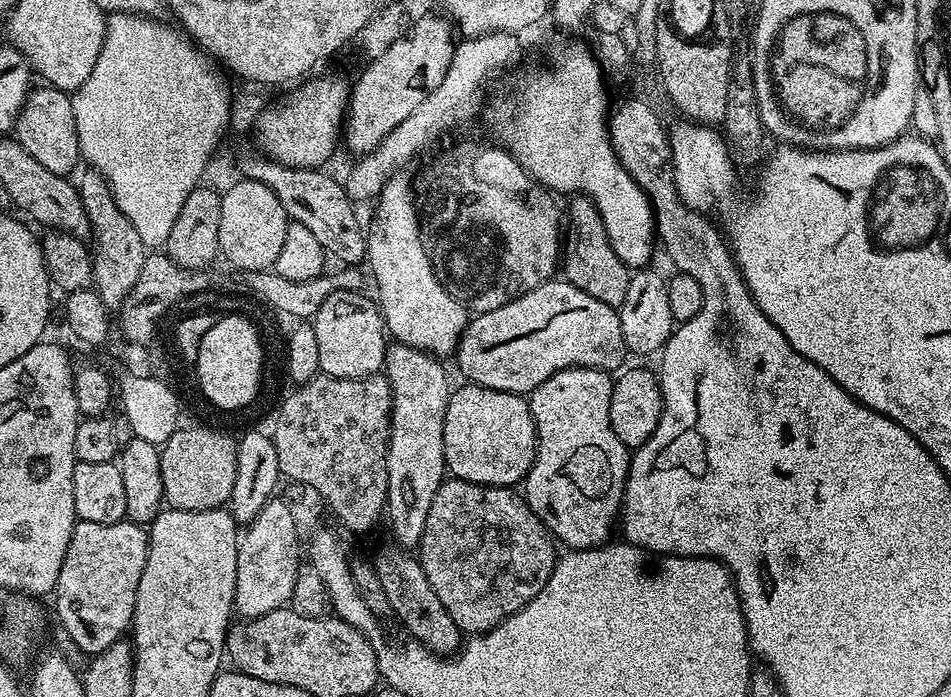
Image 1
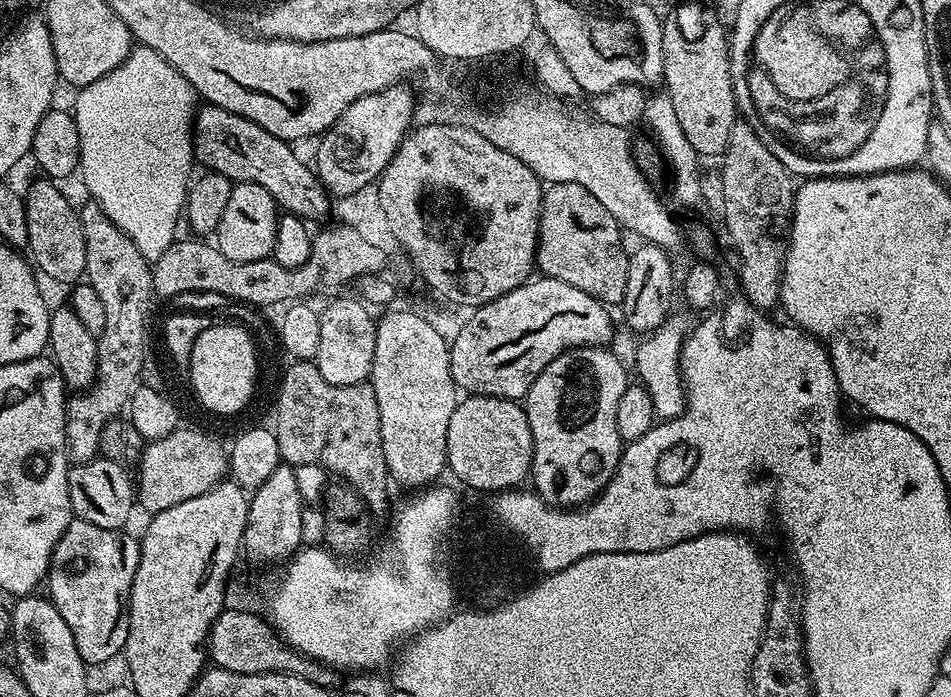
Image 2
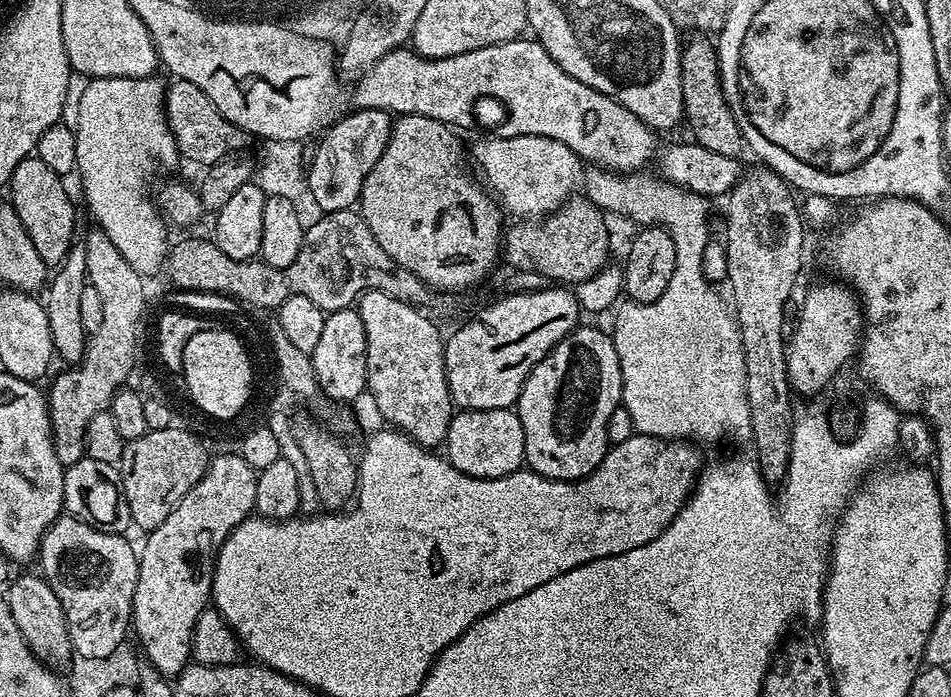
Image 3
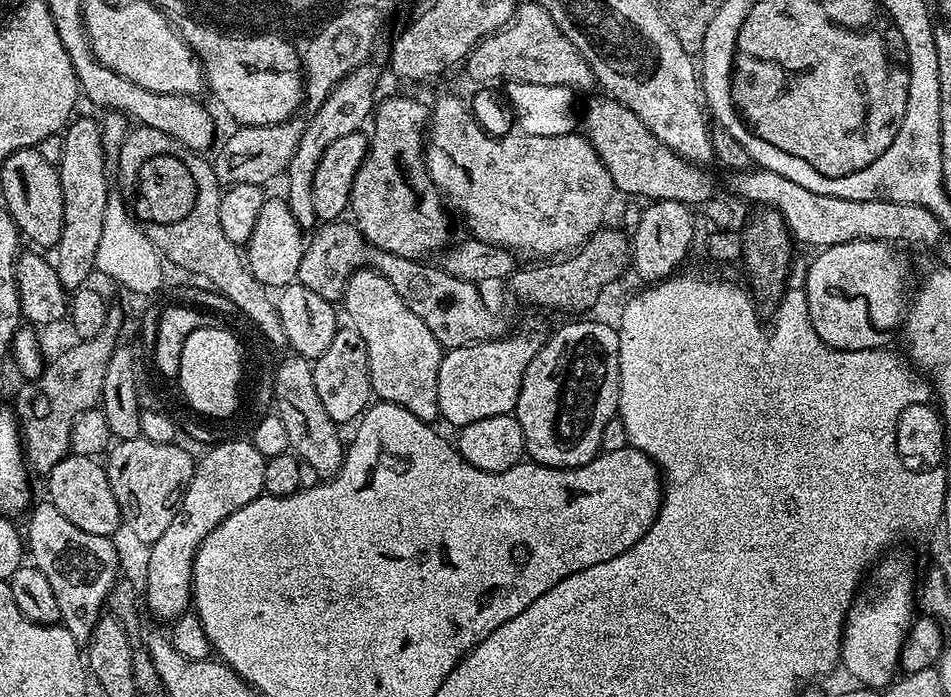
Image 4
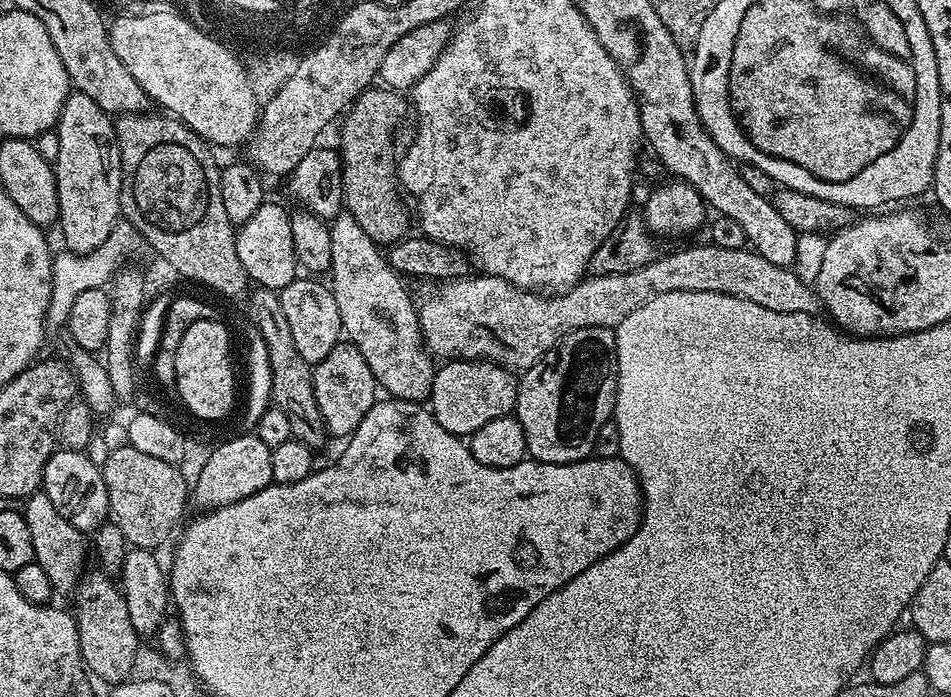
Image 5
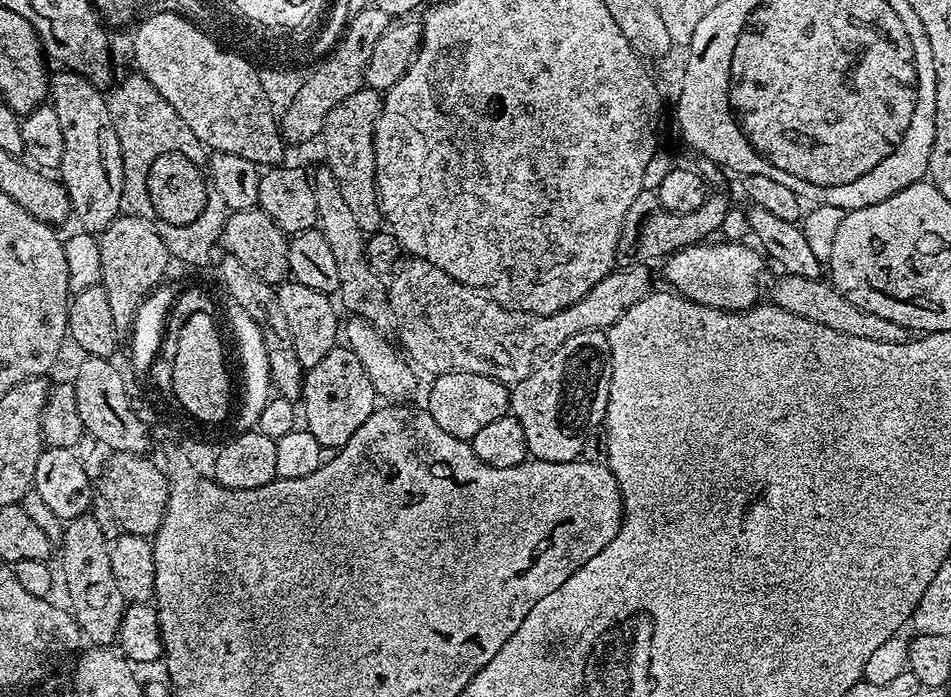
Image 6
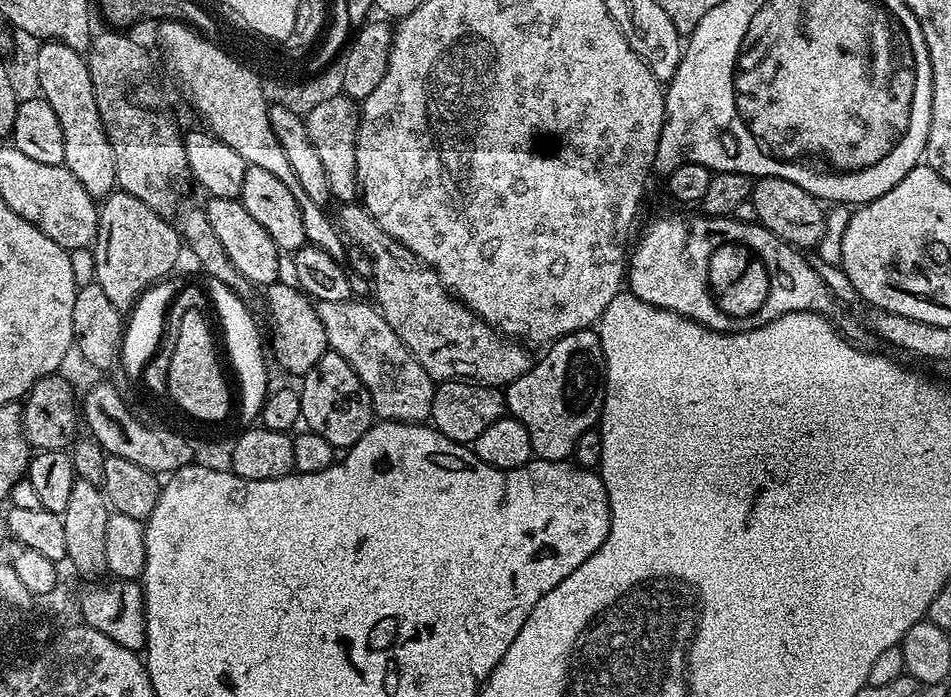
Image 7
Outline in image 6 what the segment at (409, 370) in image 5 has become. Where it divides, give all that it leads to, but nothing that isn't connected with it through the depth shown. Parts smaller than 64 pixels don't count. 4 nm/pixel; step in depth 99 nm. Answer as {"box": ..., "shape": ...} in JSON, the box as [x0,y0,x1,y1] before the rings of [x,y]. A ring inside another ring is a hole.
{"box":[310,166,386,321],"shape":[[[326,166],[311,169],[310,179],[316,195],[316,211],[318,213],[318,229],[330,244],[338,264],[339,303],[349,308],[352,316],[362,316],[366,320],[379,321],[379,316],[386,312],[386,288],[381,277],[368,265],[365,248],[366,234],[358,226],[348,203],[342,198],[342,190],[338,190],[338,182],[334,182],[334,174]]]}

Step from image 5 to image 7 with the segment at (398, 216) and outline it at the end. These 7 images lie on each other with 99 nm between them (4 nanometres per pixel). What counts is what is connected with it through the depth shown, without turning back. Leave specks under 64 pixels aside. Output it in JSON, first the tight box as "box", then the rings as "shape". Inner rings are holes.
{"box":[306,94,360,204],"shape":[[[344,94],[329,95],[328,100],[318,102],[306,112],[306,123],[310,142],[314,142],[314,150],[318,150],[318,158],[326,169],[328,191],[333,201],[350,204],[357,199],[356,182],[356,131],[360,125],[360,110],[357,101]]]}

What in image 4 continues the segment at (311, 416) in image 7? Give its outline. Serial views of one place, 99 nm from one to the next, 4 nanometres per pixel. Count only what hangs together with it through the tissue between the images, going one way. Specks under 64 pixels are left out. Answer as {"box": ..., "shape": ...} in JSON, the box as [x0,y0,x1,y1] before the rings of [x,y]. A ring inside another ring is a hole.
{"box":[312,327,374,426],"shape":[[[337,327],[330,346],[326,346],[326,354],[319,356],[313,363],[312,373],[314,390],[318,390],[322,406],[326,406],[326,414],[330,414],[330,418],[338,426],[359,421],[373,403],[374,393],[370,382],[366,342],[362,342],[362,334],[358,334],[354,327]]]}

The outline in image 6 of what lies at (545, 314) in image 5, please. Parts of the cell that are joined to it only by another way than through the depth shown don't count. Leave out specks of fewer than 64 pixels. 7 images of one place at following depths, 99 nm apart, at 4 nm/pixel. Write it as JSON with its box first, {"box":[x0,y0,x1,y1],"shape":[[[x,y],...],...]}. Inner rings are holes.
{"box":[386,258,909,386],"shape":[[[415,258],[407,262],[409,264],[401,263],[395,269],[391,277],[392,285],[389,283],[386,288],[386,304],[390,316],[392,312],[396,319],[396,332],[400,335],[399,347],[409,361],[421,373],[432,372],[433,377],[465,372],[494,378],[509,386],[522,382],[522,378],[530,378],[530,374],[534,374],[534,370],[538,370],[538,366],[542,366],[542,362],[546,362],[546,358],[550,358],[550,354],[554,354],[554,350],[558,350],[566,338],[611,328],[614,322],[618,322],[618,318],[622,318],[622,314],[626,314],[626,310],[630,310],[630,306],[634,306],[634,302],[642,302],[642,298],[654,291],[652,276],[647,272],[647,267],[624,266],[613,270],[602,282],[598,282],[598,286],[594,286],[594,290],[590,290],[590,294],[586,294],[586,298],[580,298],[574,306],[568,306],[566,310],[558,310],[549,316],[539,316],[533,312],[520,312],[517,308],[504,308],[498,301],[489,300],[480,289],[450,278],[446,270],[438,270],[438,266],[430,262]],[[780,274],[772,284],[771,303],[782,310],[790,310],[790,314],[798,314],[802,318],[810,318],[810,322],[818,322],[818,326],[826,326],[830,330],[838,330],[838,334],[851,334],[854,338],[867,338],[870,342],[904,343],[909,339],[909,329],[898,326],[898,322],[890,322],[886,318],[878,318],[878,314],[869,314],[854,306],[850,298],[839,292],[827,279],[802,278]]]}

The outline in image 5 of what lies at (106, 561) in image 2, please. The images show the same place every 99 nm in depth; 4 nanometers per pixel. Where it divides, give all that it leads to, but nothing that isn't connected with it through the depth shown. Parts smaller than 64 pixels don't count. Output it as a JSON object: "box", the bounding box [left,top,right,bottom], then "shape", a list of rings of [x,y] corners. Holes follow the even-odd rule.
{"box":[22,490,89,593],"shape":[[[43,490],[27,497],[23,501],[22,511],[26,518],[26,526],[30,526],[30,538],[34,538],[34,554],[36,555],[34,562],[42,566],[42,570],[46,570],[53,589],[57,593],[71,593],[89,567],[89,537],[79,532],[74,526],[70,526],[70,522],[66,522],[66,518],[62,518],[62,514],[54,510],[54,502],[50,502],[50,498]]]}

